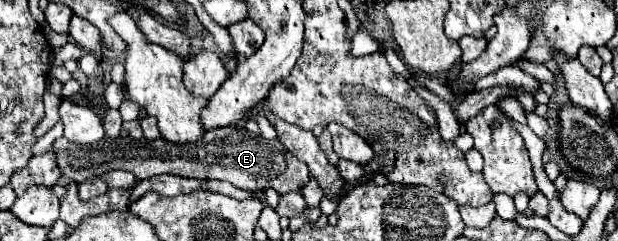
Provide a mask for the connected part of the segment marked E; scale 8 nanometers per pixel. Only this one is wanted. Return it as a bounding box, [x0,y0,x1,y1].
[54,124,308,194]

